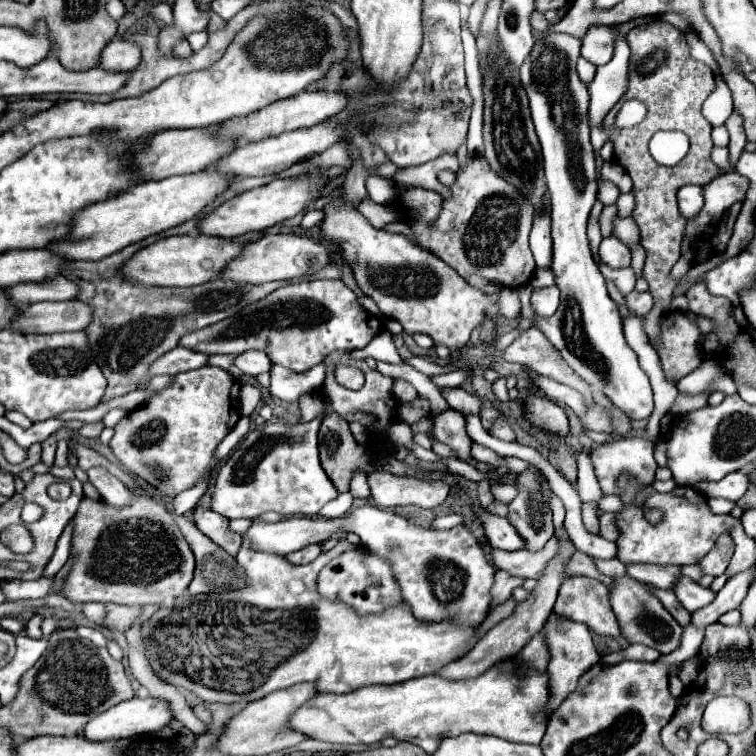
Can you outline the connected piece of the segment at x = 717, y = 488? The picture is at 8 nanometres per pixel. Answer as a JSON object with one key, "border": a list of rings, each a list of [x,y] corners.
{"border":[[[738,470],[738,472],[732,472],[728,476],[724,476],[722,480],[718,482],[698,482],[694,488],[698,492],[702,492],[706,498],[726,498],[726,500],[732,500],[732,502],[738,502],[746,490],[750,486],[750,478],[748,478],[748,472],[746,470]]]}

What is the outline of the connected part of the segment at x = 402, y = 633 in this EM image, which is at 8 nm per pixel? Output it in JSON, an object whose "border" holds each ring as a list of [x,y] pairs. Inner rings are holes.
{"border":[[[346,533],[339,543],[326,554],[320,554],[314,562],[306,564],[306,566],[294,566],[294,564],[288,564],[284,558],[280,556],[274,556],[274,554],[266,554],[266,552],[256,552],[250,548],[248,542],[242,542],[242,548],[236,556],[236,562],[244,568],[244,574],[246,574],[246,586],[240,588],[240,590],[230,590],[230,592],[214,592],[214,594],[182,594],[174,600],[174,604],[170,606],[162,606],[160,608],[160,616],[156,618],[150,618],[146,622],[142,622],[140,630],[142,630],[142,638],[146,638],[150,642],[148,646],[148,660],[152,662],[152,668],[154,668],[154,674],[176,686],[176,688],[182,688],[182,690],[188,690],[192,694],[196,694],[200,700],[204,702],[222,702],[222,704],[232,704],[232,702],[254,702],[254,700],[260,700],[276,690],[284,690],[284,688],[292,688],[294,684],[302,684],[302,682],[310,682],[316,686],[318,692],[336,692],[336,694],[344,694],[344,692],[352,692],[360,686],[366,686],[366,684],[398,684],[398,682],[406,682],[410,678],[420,678],[420,676],[428,676],[428,674],[434,674],[438,668],[446,666],[448,662],[460,658],[464,652],[466,652],[466,644],[472,640],[474,636],[474,628],[462,628],[458,624],[452,624],[452,622],[422,622],[422,620],[414,620],[408,604],[400,604],[396,608],[388,608],[386,612],[382,614],[366,614],[366,616],[360,616],[356,614],[350,606],[346,604],[338,604],[338,602],[330,602],[330,600],[324,600],[322,596],[318,596],[316,592],[316,576],[318,572],[334,558],[338,556],[340,552],[344,550],[352,550],[352,548],[358,548],[358,546],[352,546],[347,541]]]}

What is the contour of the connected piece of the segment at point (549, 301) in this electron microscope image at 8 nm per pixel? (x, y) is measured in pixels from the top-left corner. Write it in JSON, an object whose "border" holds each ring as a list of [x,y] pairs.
{"border":[[[556,286],[534,288],[530,302],[532,302],[534,310],[536,310],[540,316],[552,316],[552,314],[556,312],[556,308],[558,308],[558,302],[560,302],[558,296],[560,296],[560,292],[558,292]]]}

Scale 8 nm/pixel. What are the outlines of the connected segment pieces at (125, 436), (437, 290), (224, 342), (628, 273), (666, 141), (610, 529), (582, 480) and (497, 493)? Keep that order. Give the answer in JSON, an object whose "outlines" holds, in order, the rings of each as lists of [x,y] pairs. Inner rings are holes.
{"outlines":[[[[204,366],[174,376],[170,388],[160,390],[142,408],[130,412],[116,424],[110,448],[120,464],[156,488],[162,496],[174,498],[196,486],[218,466],[214,460],[218,444],[240,420],[240,384],[226,370]]],[[[330,198],[330,202],[324,204],[324,220],[320,224],[320,230],[324,238],[328,238],[340,248],[340,254],[344,262],[350,266],[358,288],[378,304],[380,312],[386,318],[398,320],[408,334],[414,334],[414,332],[428,334],[436,344],[446,344],[448,348],[456,350],[456,348],[462,348],[470,340],[472,330],[482,324],[482,316],[492,314],[494,320],[502,316],[498,292],[486,294],[470,286],[454,268],[450,268],[446,262],[436,258],[432,252],[412,244],[406,236],[390,234],[386,230],[376,230],[352,204],[344,202],[342,198]]],[[[302,280],[274,290],[270,296],[248,304],[238,316],[230,316],[218,324],[194,330],[178,342],[184,348],[206,356],[230,354],[238,356],[250,348],[264,350],[274,364],[294,372],[306,372],[320,364],[332,350],[364,348],[376,334],[380,324],[370,326],[370,314],[358,304],[358,296],[340,280]]],[[[598,262],[598,268],[600,268],[602,276],[604,276],[604,278],[608,278],[608,280],[612,280],[624,296],[626,296],[630,290],[634,290],[636,272],[632,270],[632,266],[630,266],[630,268],[622,268],[622,270],[614,270],[614,268],[606,266],[604,262]]],[[[660,130],[650,140],[650,154],[662,166],[676,166],[688,152],[688,136],[678,130]]],[[[602,514],[600,516],[600,532],[598,532],[602,538],[606,540],[612,540],[616,542],[618,538],[618,528],[616,528],[616,522],[614,522],[614,514]]],[[[588,450],[578,452],[578,494],[582,502],[598,502],[602,498]]],[[[494,482],[492,486],[490,486],[490,490],[492,490],[492,496],[496,498],[496,500],[500,500],[500,502],[512,502],[514,500],[514,496],[518,496],[518,490],[514,488],[514,484],[508,484],[508,482]]]]}

